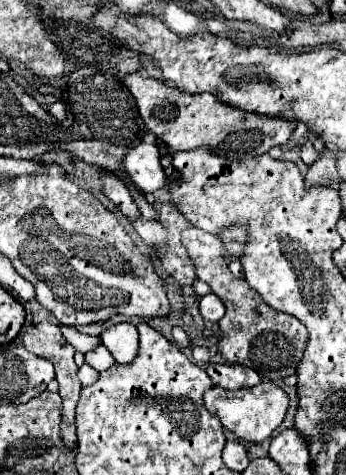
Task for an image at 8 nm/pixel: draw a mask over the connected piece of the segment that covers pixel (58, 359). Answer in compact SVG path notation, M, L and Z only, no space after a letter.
M42 321L38 325L32 325L26 329L26 333L22 335L22 343L24 347L38 355L38 357L44 357L48 361L54 363L56 367L56 381L60 383L60 397L62 397L62 403L64 403L64 409L62 409L62 441L66 443L66 449L76 449L76 443L78 443L78 437L76 437L76 403L78 403L78 397L80 397L80 381L76 377L76 363L74 363L74 347L62 337L62 331L58 325L52 325L48 321Z

